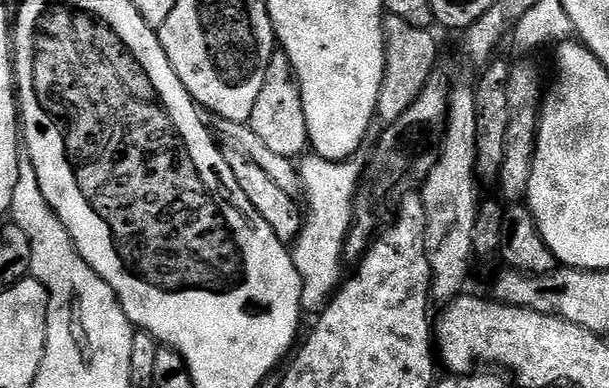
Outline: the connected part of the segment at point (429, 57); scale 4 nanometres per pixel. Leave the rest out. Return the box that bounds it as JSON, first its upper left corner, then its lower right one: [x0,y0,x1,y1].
[377,17,438,124]

